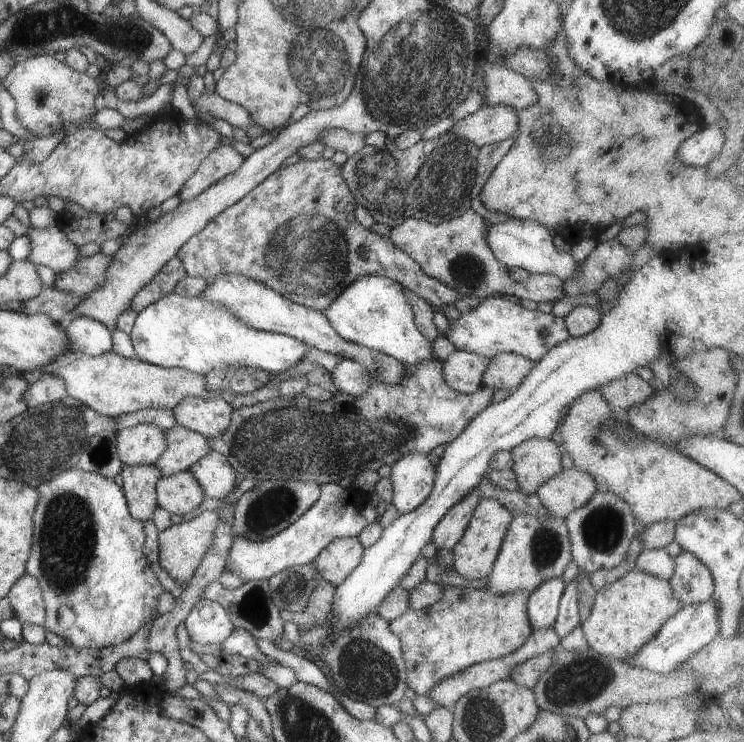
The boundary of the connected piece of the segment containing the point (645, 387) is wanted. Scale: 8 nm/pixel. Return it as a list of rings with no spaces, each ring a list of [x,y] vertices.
[[[636,372],[623,374],[598,390],[614,412],[624,414],[632,405],[640,404],[654,396],[655,390],[650,383],[642,379]]]

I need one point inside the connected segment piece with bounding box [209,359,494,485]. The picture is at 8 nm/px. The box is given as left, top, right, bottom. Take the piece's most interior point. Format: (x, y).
(289, 439)

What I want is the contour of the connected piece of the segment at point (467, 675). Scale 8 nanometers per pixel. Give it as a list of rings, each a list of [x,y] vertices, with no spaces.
[[[526,641],[520,648],[517,648],[513,653],[500,657],[499,659],[492,659],[491,661],[482,661],[478,664],[469,666],[464,670],[461,670],[455,675],[446,677],[441,680],[436,686],[433,686],[426,694],[433,700],[438,707],[452,708],[456,704],[457,700],[460,700],[461,696],[464,696],[470,689],[482,689],[483,687],[489,687],[497,680],[506,679],[509,676],[509,672],[512,667],[517,664],[528,660],[530,657],[541,655],[548,651],[552,651],[560,646],[560,642],[528,642]]]

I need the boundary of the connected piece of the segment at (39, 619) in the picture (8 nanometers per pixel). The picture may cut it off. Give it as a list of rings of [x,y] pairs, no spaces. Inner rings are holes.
[[[24,573],[10,589],[7,597],[16,613],[16,618],[24,623],[43,626],[45,602],[38,582],[30,573]]]

